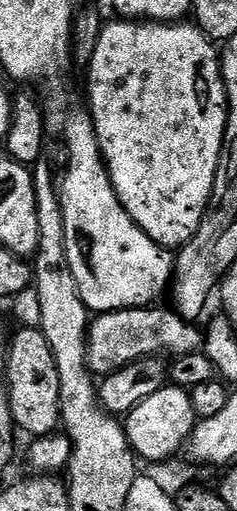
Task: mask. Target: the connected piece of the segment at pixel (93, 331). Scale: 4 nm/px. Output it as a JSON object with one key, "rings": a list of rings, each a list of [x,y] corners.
{"rings":[[[171,308],[155,309],[111,310],[108,314],[98,315],[90,323],[87,331],[87,361],[92,375],[116,374],[118,370],[123,370],[142,358],[197,354],[202,351],[204,331],[200,327],[198,330],[195,322],[186,322]]]}

